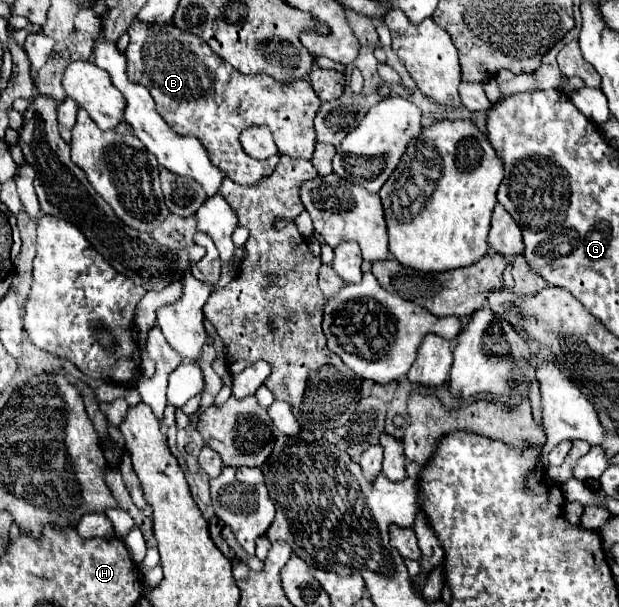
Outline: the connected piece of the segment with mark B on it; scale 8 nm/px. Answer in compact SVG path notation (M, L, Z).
M135 17L127 33L127 77L147 87L155 99L157 113L169 127L179 135L197 137L209 151L213 165L219 165L231 181L251 187L269 177L279 161L277 155L257 161L243 151L239 135L253 125L267 125L271 129L279 153L301 159L313 157L317 143L313 119L321 101L307 79L281 85L265 73L243 75L217 57L201 37L183 33L173 23L147 25Z

